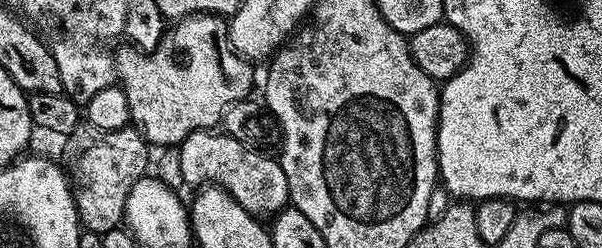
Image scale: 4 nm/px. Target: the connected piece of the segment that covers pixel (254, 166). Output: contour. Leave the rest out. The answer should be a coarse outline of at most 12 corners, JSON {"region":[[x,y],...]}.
{"region":[[224,131],[183,139],[177,169],[258,219],[290,204],[276,156]]}

